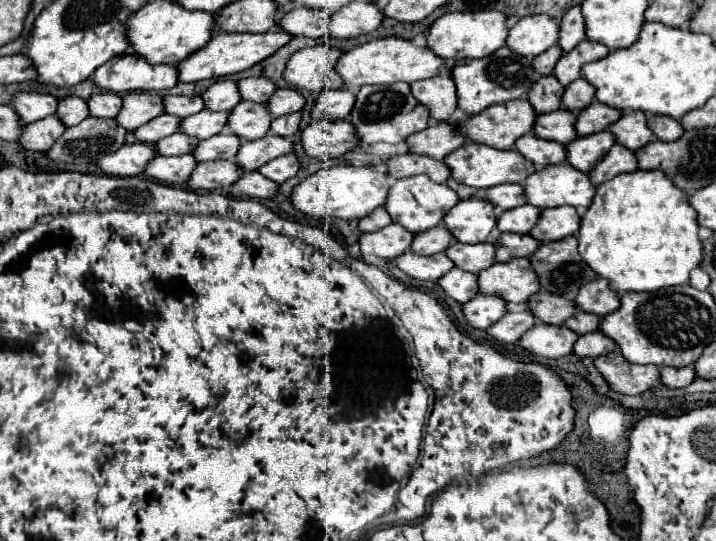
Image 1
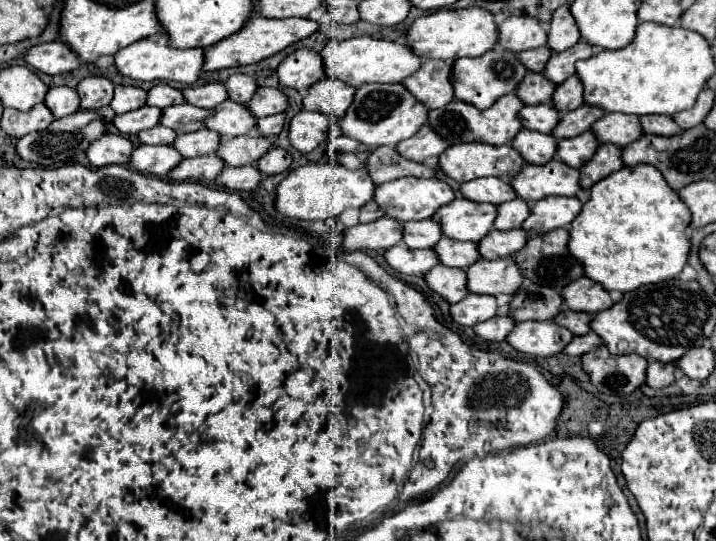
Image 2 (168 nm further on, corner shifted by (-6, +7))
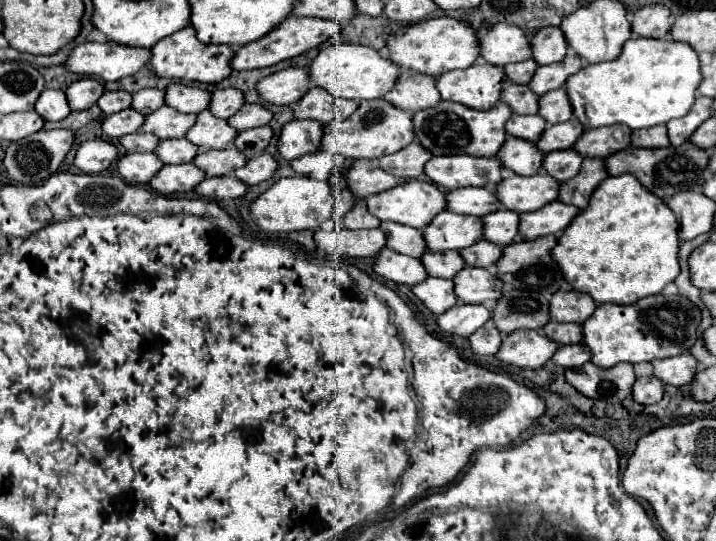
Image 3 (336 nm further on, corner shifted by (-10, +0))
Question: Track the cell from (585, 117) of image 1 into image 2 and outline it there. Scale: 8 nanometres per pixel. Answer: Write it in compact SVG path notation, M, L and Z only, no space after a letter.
M585 103L585 105L581 105L579 109L565 113L565 115L561 117L557 129L553 131L553 135L555 135L557 139L575 137L575 135L579 135L579 133L583 133L583 131L589 131L591 125L593 125L595 121L599 121L603 115L605 115L603 109L595 109L595 107L591 107L591 105Z

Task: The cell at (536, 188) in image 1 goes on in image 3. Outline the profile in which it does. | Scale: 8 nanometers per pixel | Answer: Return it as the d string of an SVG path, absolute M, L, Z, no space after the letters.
M547 174L511 176L495 186L495 196L499 196L503 208L513 210L517 214L535 212L543 204L553 202L557 194L559 182L551 180L551 176Z

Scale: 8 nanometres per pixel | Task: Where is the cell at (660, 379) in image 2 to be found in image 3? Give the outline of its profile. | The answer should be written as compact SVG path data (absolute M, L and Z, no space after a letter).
M655 376L649 378L637 378L631 388L631 400L637 404L655 404L663 398L665 386L655 380Z

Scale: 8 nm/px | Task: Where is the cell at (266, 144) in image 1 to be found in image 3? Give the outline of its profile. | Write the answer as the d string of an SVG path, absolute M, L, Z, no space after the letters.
M223 148L223 150L203 150L199 156L193 158L193 164L205 172L205 176L225 176L231 174L233 168L241 168L247 158L241 152L235 152L235 148Z

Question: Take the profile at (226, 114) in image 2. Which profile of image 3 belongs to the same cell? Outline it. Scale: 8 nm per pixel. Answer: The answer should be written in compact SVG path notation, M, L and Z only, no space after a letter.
M199 112L197 122L189 128L187 140L197 148L227 148L227 144L237 136L235 128L231 128L225 120L211 116L211 112Z

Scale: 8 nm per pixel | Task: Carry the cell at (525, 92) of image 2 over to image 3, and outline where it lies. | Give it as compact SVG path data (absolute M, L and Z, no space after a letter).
M503 84L501 100L511 108L513 114L537 114L539 96L519 84Z

